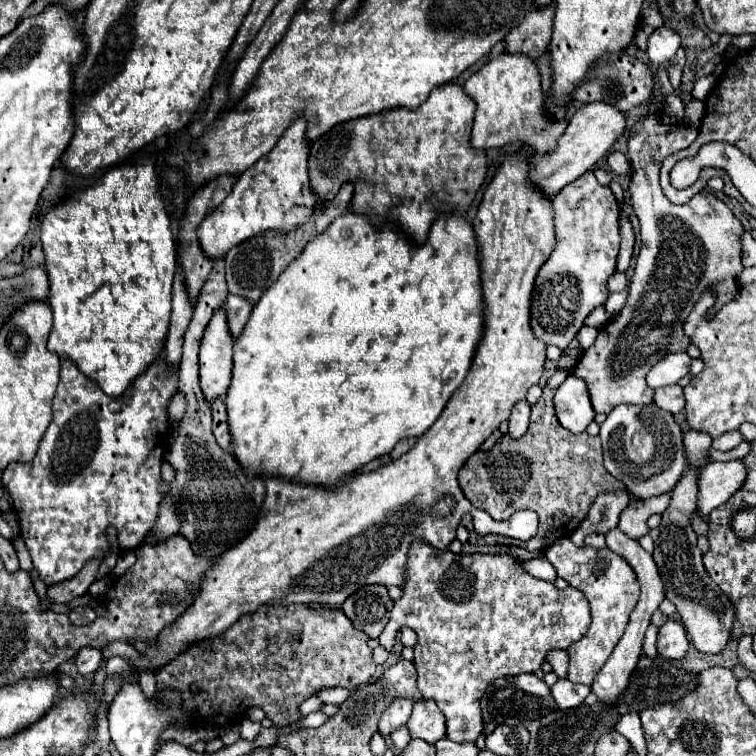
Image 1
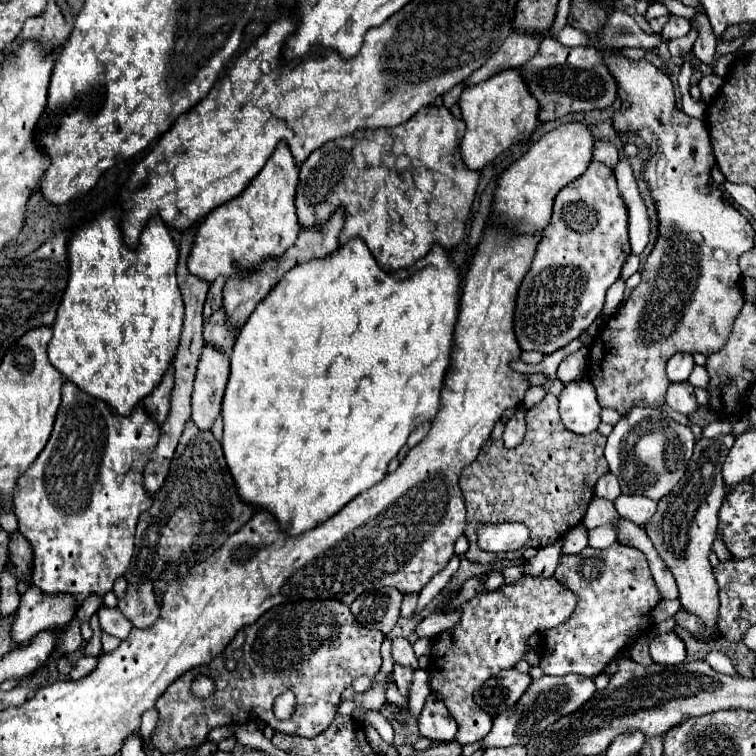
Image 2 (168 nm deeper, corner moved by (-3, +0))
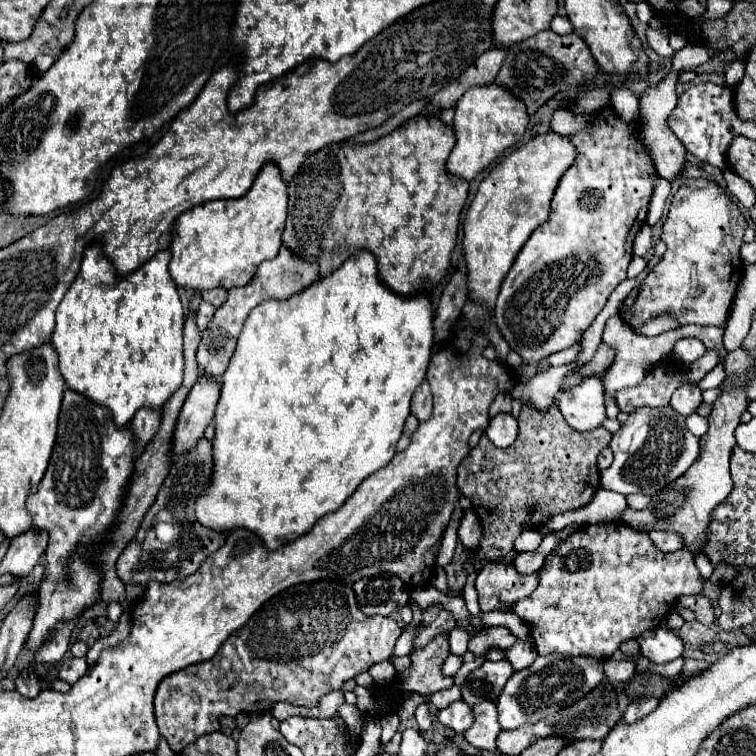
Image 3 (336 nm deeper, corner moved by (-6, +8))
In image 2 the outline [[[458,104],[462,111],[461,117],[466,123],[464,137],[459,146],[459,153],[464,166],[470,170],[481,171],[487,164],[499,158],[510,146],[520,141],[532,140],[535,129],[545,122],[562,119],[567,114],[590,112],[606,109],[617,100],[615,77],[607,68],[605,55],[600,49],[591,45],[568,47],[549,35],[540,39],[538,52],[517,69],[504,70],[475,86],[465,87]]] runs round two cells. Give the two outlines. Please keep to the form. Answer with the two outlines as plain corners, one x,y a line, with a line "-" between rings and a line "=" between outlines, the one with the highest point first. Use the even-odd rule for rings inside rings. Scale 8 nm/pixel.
543,35
536,55
517,67
517,72
521,72
528,91
538,102
540,124
575,112
606,109
618,98
616,79
607,68
605,55
590,44
568,47
554,37
=
504,70
475,86
465,87
458,104
466,123
459,153
464,166
481,171
487,164
499,158
510,146
520,141
532,140
538,120
538,102
528,91
521,72

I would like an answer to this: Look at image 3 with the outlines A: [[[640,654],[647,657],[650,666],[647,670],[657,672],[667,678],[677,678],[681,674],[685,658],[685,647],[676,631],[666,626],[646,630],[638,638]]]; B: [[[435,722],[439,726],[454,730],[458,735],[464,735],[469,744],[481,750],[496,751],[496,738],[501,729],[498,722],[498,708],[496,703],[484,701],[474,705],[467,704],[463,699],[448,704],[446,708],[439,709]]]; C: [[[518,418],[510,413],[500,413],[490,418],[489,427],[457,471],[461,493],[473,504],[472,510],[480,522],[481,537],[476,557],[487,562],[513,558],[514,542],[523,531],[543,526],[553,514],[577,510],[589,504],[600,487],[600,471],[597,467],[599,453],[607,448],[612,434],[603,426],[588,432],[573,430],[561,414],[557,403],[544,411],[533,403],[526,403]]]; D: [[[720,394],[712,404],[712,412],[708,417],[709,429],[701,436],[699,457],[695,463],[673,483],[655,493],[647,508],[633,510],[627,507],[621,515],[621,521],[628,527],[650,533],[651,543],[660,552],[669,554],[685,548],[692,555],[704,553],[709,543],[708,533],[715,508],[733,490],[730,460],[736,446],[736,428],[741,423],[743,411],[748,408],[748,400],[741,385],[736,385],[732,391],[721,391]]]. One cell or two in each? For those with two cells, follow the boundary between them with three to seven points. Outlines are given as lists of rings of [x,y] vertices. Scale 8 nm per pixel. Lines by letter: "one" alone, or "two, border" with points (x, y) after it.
A: two, border (682, 657), (679, 655), (666, 663), (650, 662)
B: two, border (471, 705), (470, 709), (473, 719), (464, 734)
C: two, border (517, 418), (517, 435), (507, 447), (502, 448), (494, 445), (484, 434)
D: two, border (649, 532), (652, 530), (674, 532), (682, 540), (684, 547)

